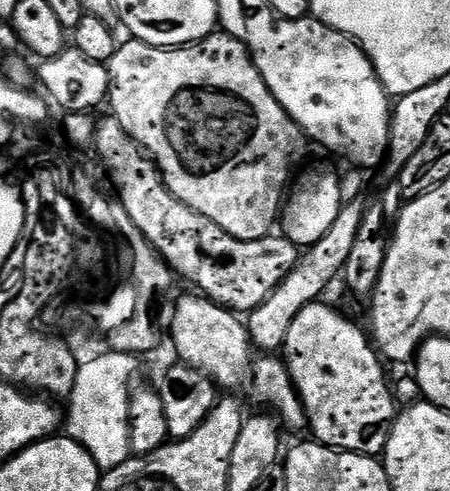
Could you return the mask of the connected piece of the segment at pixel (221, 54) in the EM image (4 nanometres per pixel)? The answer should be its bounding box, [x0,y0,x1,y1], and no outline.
[106,32,309,240]

